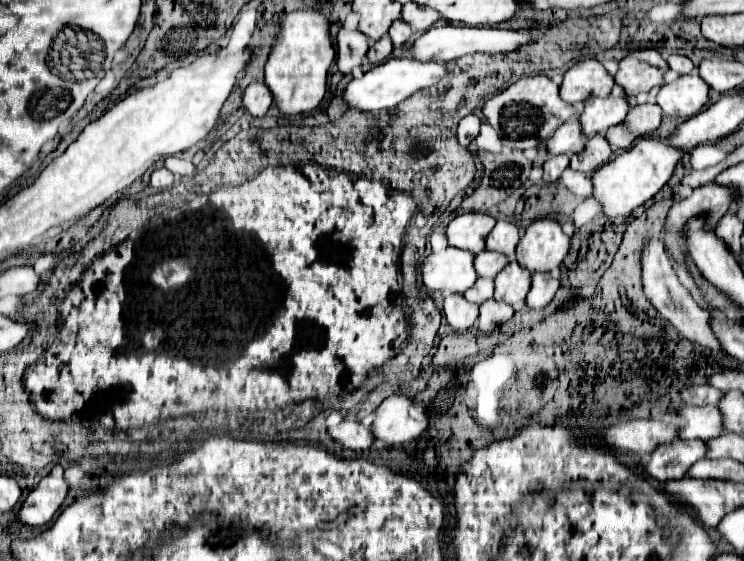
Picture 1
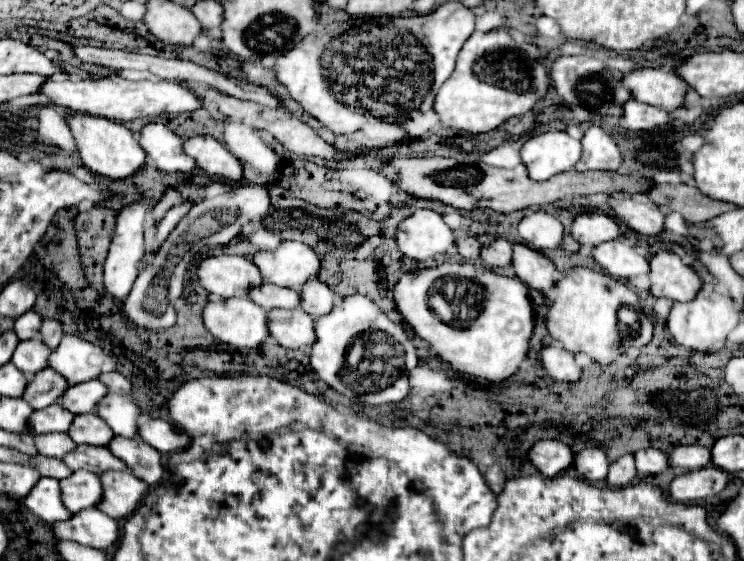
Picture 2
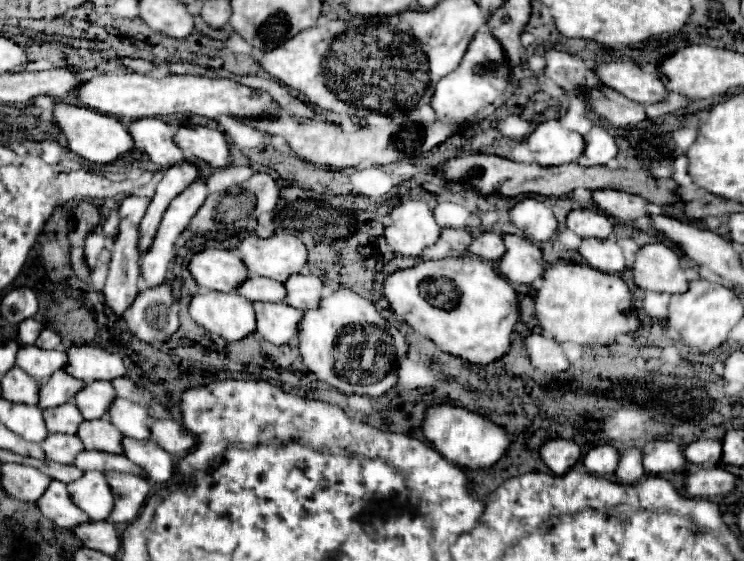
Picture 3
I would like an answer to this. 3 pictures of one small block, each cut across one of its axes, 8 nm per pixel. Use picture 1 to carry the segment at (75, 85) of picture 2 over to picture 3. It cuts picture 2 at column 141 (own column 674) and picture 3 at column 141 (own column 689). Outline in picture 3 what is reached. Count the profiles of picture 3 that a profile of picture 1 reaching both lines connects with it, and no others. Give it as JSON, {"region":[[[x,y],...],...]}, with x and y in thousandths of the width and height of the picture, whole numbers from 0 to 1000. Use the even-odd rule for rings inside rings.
{"region":[[[161,128],[161,132],[132,132],[118,146],[108,150],[102,160],[108,189],[129,196],[153,210],[202,210],[202,207],[228,207],[228,203],[266,203],[277,210],[293,207],[363,207],[371,200],[371,182],[358,164],[341,164],[312,143],[269,139],[269,135],[223,135],[202,139],[196,132]]]}

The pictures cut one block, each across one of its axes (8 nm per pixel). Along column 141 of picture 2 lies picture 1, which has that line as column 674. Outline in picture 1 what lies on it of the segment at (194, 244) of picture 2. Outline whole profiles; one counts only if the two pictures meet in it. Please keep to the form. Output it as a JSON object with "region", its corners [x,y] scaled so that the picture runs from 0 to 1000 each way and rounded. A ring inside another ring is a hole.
{"region":[[[874,428],[866,442],[863,456],[863,503],[866,503],[866,520],[868,531],[879,542],[879,549],[890,560],[892,570],[898,570],[917,602],[938,610],[960,627],[970,627],[960,592],[954,588],[954,560],[938,545],[938,538],[930,531],[930,524],[914,506],[909,496],[909,485],[903,481],[903,463],[898,460],[892,435],[887,428]]]}

